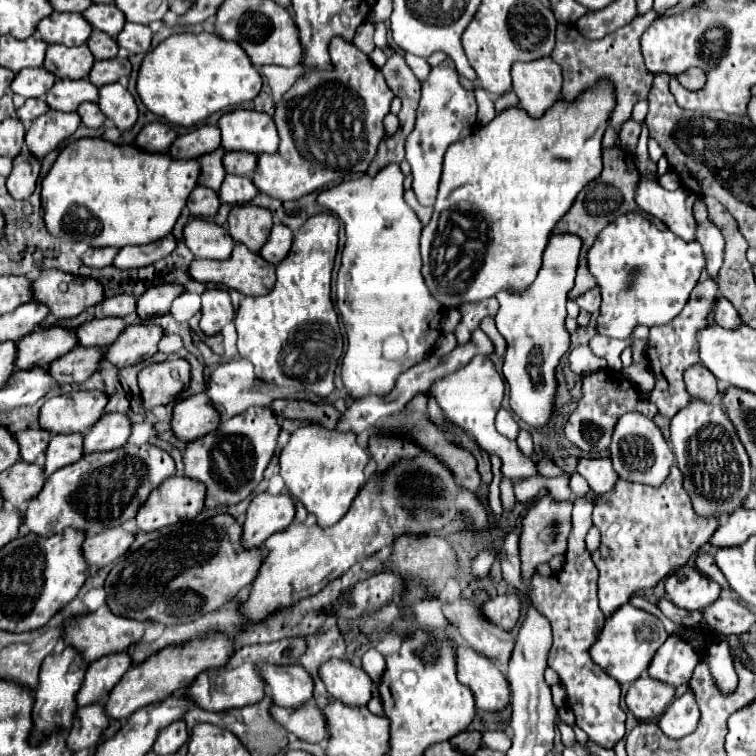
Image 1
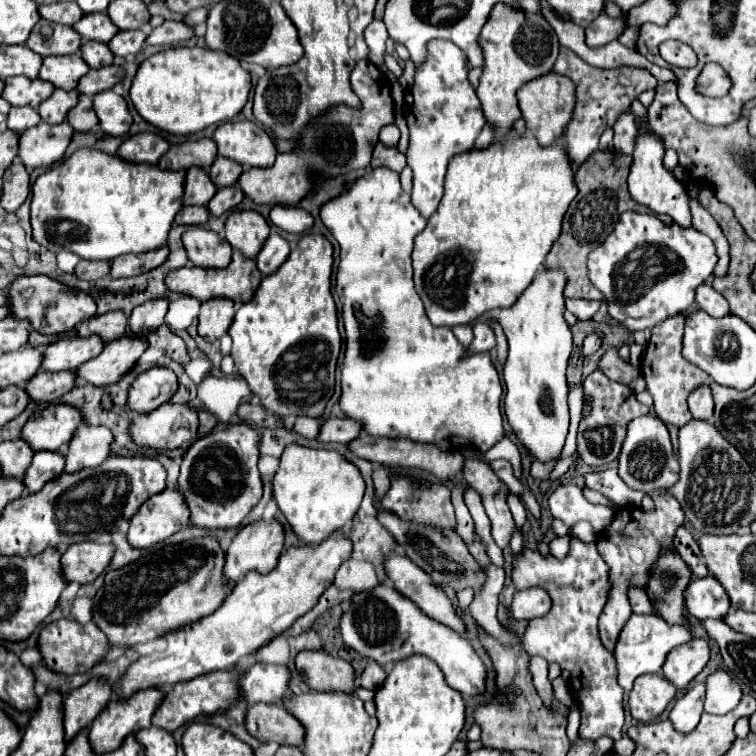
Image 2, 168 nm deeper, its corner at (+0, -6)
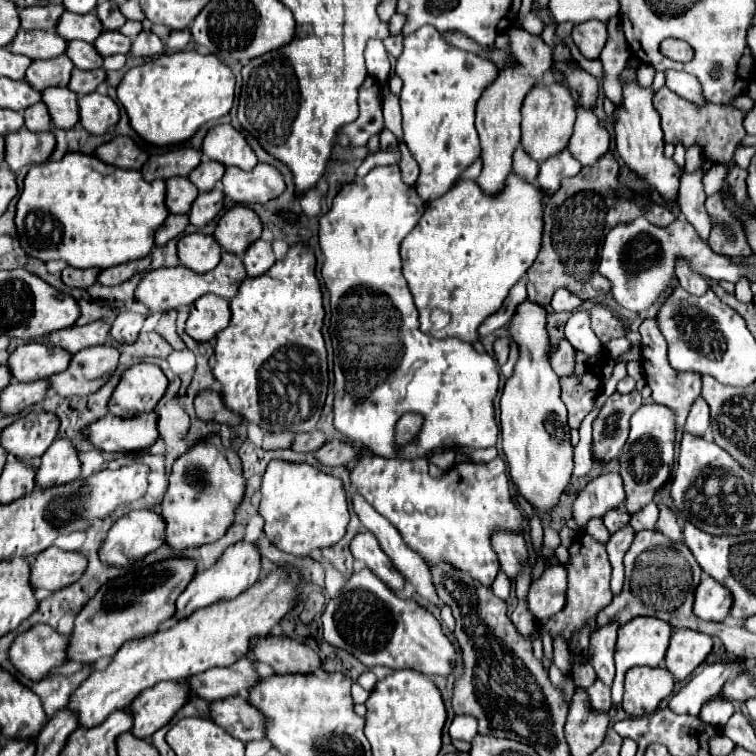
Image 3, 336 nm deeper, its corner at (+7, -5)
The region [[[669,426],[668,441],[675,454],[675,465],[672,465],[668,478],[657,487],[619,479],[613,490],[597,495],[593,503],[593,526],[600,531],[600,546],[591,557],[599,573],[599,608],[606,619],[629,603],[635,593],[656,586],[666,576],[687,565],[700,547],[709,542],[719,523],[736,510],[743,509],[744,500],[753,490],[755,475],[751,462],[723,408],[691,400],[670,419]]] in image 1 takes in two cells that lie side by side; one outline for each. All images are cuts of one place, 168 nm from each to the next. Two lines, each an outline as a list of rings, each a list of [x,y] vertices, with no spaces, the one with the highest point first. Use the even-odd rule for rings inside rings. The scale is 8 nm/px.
[[[691,400],[682,410],[679,410],[670,419],[669,446],[675,454],[675,466],[680,470],[683,477],[685,493],[692,501],[693,510],[702,518],[721,522],[731,517],[738,509],[743,509],[744,500],[748,493],[753,490],[755,475],[748,454],[740,437],[736,433],[732,422],[724,413],[723,408],[713,403]]]
[[[672,465],[670,475],[660,486],[652,487],[619,479],[613,490],[597,495],[593,503],[593,526],[600,531],[600,546],[592,552],[591,557],[599,573],[597,597],[604,617],[610,618],[616,610],[629,603],[635,593],[656,586],[666,576],[687,565],[700,547],[709,542],[719,523],[696,514],[692,501],[685,493],[680,470],[675,465]]]

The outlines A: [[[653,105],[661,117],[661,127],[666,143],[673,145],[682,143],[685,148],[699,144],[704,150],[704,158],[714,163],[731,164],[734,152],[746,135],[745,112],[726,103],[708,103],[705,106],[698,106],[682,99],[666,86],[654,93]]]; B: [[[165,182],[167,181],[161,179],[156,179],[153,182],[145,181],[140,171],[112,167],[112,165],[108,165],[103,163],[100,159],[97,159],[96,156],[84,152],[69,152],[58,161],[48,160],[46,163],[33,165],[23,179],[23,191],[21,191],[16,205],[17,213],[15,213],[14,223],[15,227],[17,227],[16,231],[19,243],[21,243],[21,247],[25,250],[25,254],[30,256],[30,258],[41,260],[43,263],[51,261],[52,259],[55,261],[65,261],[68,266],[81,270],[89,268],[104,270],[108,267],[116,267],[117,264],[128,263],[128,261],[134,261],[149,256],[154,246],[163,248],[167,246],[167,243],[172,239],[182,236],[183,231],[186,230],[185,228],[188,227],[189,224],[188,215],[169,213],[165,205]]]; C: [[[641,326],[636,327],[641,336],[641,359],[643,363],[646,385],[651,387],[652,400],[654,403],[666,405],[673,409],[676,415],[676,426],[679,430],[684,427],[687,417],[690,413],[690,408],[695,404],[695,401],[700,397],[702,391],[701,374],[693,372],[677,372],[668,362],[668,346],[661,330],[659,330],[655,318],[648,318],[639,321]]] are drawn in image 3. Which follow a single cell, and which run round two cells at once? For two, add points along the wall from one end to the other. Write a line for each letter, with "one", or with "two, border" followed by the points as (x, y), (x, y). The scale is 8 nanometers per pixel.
A: one
B: two, border (169, 213), (154, 232), (154, 245)
C: one

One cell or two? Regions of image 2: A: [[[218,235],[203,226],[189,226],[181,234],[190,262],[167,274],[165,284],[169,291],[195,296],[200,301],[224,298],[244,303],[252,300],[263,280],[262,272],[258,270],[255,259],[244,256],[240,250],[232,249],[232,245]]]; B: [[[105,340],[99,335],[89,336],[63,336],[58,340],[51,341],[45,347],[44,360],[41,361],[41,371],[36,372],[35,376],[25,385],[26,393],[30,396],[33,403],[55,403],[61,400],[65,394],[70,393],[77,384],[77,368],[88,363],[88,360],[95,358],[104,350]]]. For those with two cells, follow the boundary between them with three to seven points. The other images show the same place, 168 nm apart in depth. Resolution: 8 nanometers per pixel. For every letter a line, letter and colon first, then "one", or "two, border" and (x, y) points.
A: two, border (233, 249), (230, 260), (225, 267), (201, 267), (190, 262)
B: two, border (42, 370), (55, 372), (60, 370), (75, 371)

